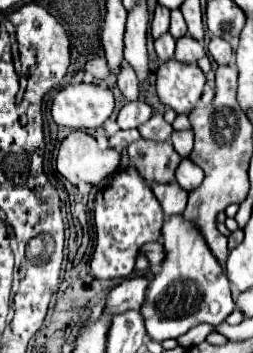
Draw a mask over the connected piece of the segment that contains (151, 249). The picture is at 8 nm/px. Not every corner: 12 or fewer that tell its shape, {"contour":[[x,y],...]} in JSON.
{"contour":[[160,241],[146,243],[140,251],[148,255],[152,273],[166,257]]}

